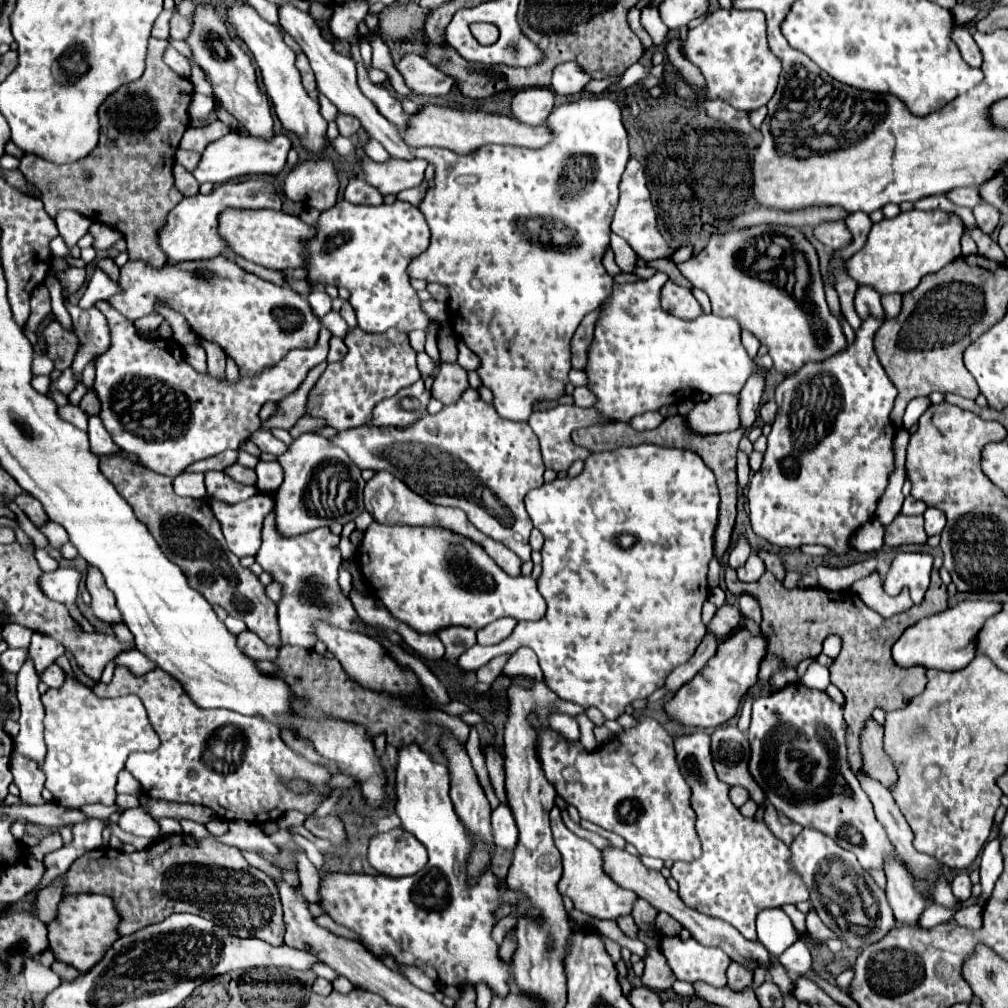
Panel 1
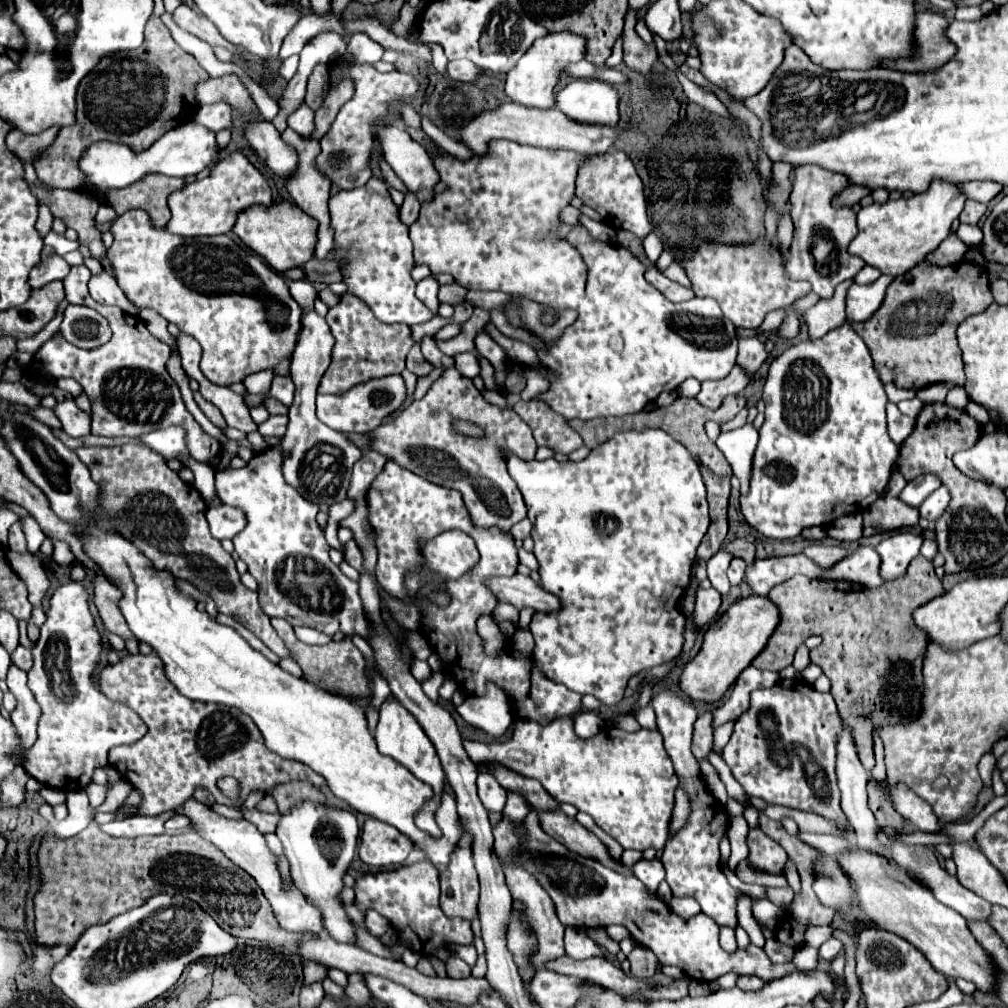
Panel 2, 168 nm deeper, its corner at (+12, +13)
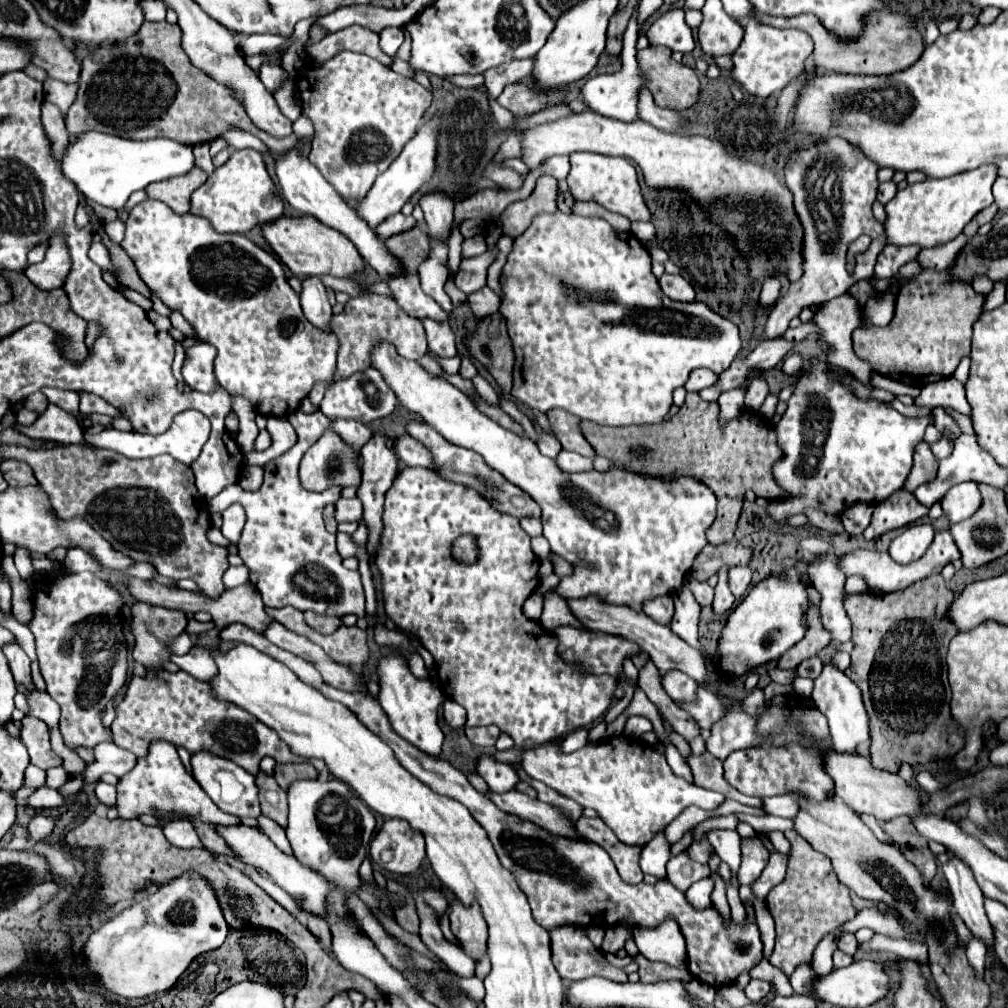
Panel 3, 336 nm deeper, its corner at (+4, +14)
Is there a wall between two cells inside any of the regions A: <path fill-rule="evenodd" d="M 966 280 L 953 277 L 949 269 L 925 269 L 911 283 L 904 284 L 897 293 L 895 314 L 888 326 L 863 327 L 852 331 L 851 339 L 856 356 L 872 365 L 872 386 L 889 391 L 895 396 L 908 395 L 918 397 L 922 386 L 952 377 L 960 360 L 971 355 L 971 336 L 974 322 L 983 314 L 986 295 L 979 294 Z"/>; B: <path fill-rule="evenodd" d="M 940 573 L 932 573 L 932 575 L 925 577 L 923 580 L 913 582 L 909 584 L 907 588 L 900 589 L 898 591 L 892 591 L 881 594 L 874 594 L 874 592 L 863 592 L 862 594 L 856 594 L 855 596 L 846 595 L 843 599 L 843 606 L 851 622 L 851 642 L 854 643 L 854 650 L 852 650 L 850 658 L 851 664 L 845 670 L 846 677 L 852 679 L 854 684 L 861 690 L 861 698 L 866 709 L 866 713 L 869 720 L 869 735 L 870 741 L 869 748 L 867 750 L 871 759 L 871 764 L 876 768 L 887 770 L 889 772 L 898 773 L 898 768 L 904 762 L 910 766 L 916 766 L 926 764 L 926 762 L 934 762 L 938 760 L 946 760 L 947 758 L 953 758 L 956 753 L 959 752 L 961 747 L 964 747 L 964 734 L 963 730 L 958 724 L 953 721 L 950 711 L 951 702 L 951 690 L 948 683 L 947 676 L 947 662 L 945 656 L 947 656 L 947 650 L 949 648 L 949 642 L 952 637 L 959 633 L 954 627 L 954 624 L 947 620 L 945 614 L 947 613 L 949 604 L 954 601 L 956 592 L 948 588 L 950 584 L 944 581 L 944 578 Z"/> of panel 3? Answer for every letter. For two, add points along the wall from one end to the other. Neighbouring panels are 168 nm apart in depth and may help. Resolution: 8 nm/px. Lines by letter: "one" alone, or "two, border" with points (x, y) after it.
A: two, border (874, 370), (899, 381), (916, 385), (921, 389)
B: one

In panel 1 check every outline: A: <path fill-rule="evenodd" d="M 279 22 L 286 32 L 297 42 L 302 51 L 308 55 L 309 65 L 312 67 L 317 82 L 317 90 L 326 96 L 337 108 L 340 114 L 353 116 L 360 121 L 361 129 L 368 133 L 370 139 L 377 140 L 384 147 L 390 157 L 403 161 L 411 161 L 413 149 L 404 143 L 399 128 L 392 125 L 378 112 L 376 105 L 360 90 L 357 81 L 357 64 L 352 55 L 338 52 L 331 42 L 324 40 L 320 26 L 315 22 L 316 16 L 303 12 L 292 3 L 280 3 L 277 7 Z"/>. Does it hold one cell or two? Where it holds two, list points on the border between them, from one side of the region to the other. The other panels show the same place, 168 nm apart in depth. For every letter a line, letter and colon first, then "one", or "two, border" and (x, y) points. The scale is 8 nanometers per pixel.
A: one

